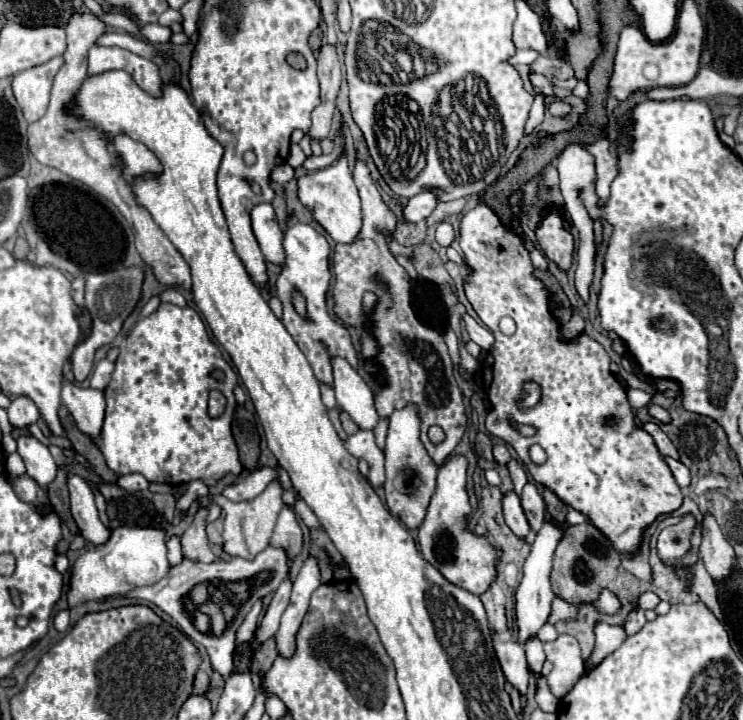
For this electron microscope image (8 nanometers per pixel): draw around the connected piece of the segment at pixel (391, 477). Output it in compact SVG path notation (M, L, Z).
M408 404L400 410L394 410L390 416L390 428L386 438L386 502L394 518L400 518L410 530L418 528L428 510L428 502L436 490L436 472L438 466L428 456L420 440L420 414L416 406Z

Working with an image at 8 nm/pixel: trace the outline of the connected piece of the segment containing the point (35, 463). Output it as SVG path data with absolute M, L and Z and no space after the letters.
M20 436L16 442L18 442L18 454L26 464L28 476L32 476L40 486L48 486L58 470L48 446L36 440L34 436Z

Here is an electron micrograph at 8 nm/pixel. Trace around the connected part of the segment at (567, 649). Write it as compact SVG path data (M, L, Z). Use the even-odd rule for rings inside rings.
M560 634L554 642L544 644L546 656L552 662L552 672L546 676L550 692L556 698L562 698L586 672L578 640L570 634Z

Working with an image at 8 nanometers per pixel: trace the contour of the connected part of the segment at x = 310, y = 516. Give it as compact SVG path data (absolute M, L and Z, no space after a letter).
M298 498L298 502L294 504L294 510L296 510L296 514L302 518L302 522L310 528L310 530L322 530L322 524L318 522L318 518L314 516L314 512L306 506L306 502L304 500L300 500Z

